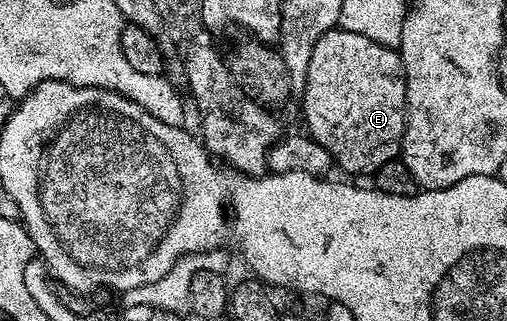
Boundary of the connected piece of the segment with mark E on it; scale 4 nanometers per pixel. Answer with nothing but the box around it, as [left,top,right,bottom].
[301,27,406,177]

